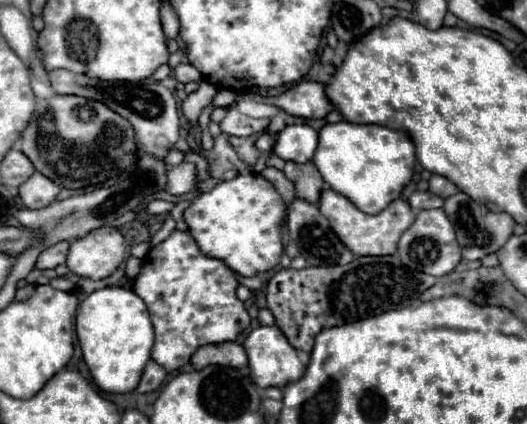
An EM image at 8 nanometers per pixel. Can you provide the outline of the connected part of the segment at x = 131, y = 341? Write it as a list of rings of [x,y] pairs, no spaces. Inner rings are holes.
[[[103,287],[83,299],[77,311],[77,339],[95,385],[107,393],[129,393],[139,385],[153,349],[153,325],[141,297],[125,287]]]

